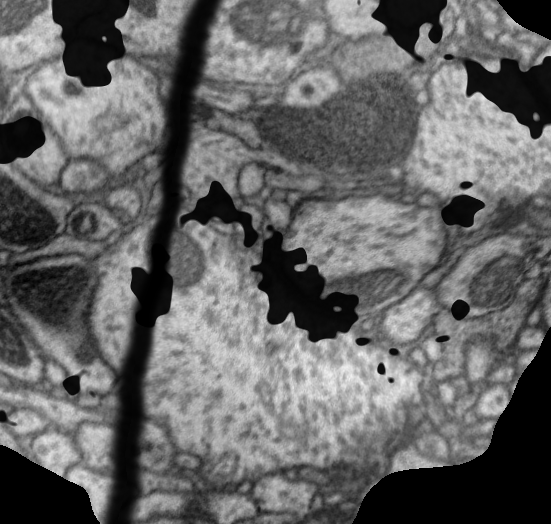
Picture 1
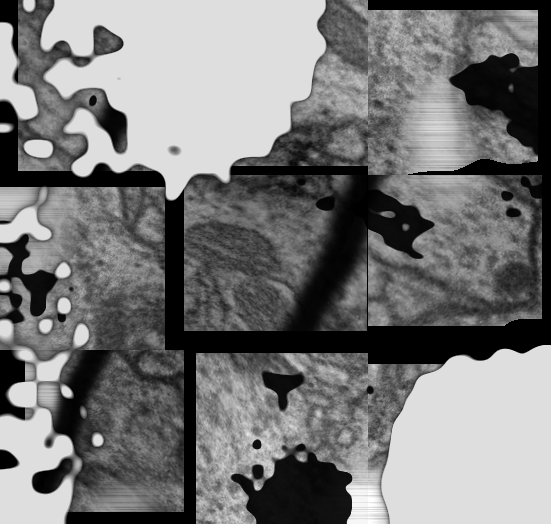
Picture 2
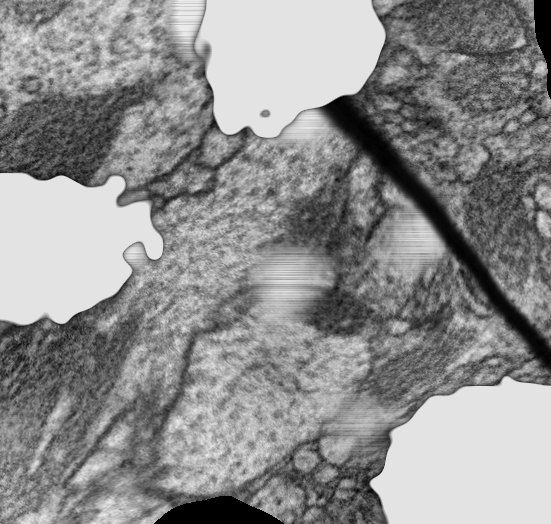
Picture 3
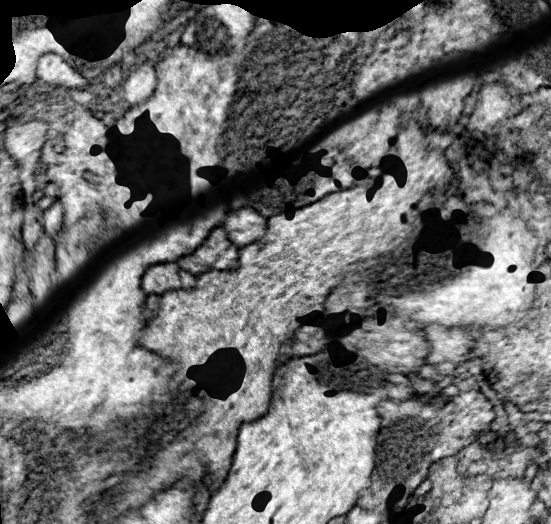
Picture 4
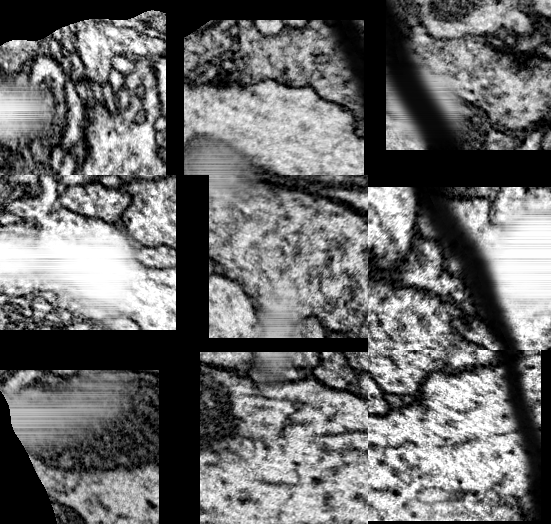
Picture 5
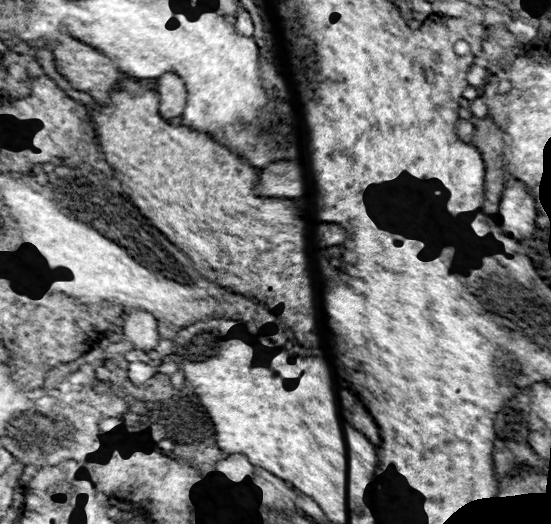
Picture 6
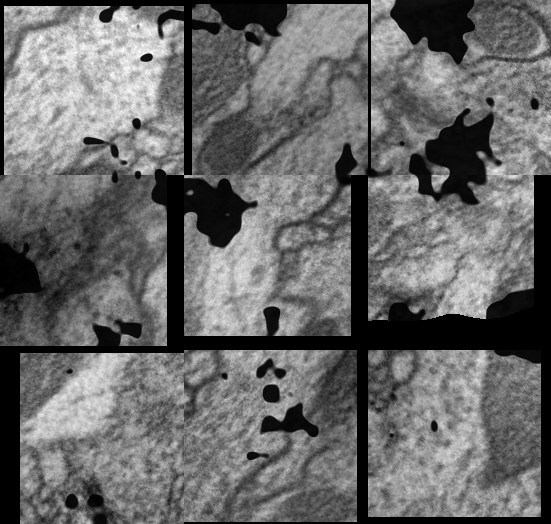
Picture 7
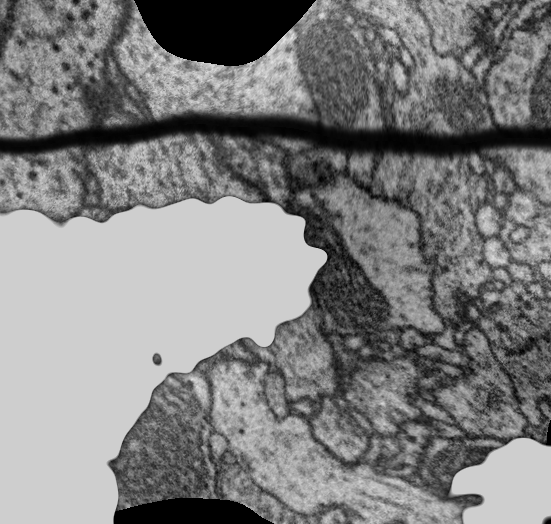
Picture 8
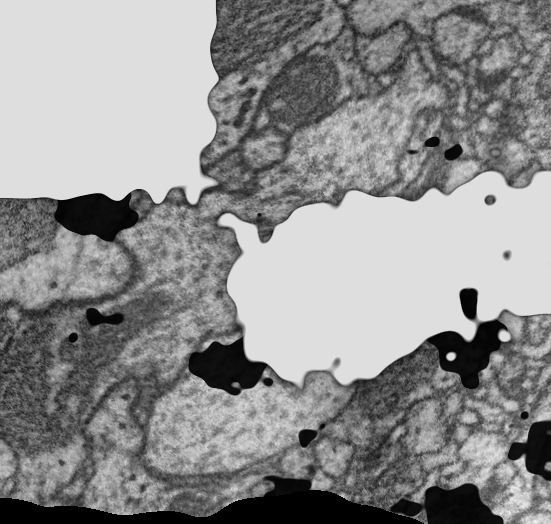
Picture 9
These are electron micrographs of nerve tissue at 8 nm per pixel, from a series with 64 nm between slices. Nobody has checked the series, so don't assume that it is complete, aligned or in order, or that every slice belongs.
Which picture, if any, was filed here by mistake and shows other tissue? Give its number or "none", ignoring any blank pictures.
1

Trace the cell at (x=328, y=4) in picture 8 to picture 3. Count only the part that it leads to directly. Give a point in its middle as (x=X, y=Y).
(x=410, y=365)

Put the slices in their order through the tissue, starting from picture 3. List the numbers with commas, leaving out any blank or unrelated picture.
3, 9, 4, 7, 8, 6, 5, 2

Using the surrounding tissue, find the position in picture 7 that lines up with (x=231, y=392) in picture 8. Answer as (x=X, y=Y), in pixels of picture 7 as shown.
(x=269, y=97)

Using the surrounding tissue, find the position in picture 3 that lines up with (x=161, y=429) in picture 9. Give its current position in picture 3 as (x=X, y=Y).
(x=182, y=449)

